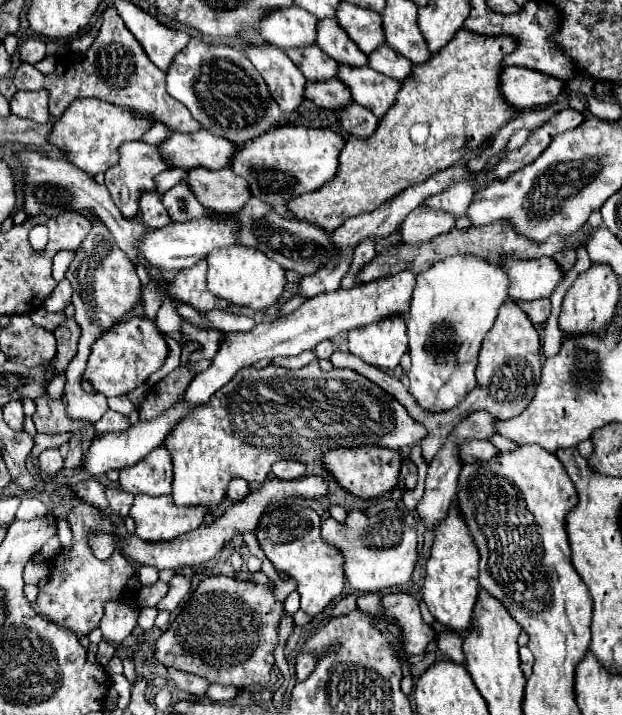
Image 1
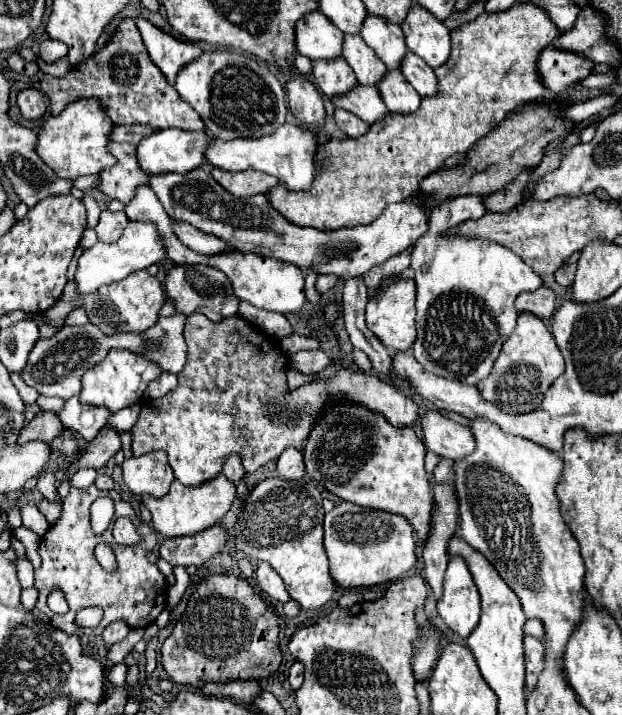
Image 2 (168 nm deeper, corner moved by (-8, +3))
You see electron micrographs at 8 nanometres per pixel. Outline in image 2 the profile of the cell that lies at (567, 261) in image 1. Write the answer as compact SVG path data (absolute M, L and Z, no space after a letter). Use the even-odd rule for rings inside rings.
M574 252L556 272L554 272L554 278L560 286L572 286L572 280L574 280L574 272L576 272L576 260L580 258L580 252Z

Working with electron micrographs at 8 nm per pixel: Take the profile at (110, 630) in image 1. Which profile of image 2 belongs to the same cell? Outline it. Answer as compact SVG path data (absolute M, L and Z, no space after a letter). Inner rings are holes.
M116 620L116 622L112 622L112 624L108 624L108 626L104 628L102 640L104 640L108 646L112 646L112 644L116 644L116 642L122 642L128 632L130 632L130 628L128 628L122 620Z

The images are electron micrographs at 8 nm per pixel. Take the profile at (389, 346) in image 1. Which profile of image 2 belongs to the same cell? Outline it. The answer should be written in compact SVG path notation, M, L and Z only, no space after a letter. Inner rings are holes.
M400 276L384 278L380 288L368 298L366 324L384 342L384 346L388 346L392 350L398 350L398 352L406 352L414 344L414 340L416 340L414 300L416 300L414 280L406 280L406 278L400 278Z

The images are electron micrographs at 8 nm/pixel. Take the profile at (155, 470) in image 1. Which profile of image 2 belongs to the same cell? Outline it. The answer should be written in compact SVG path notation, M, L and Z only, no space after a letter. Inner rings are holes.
M154 450L142 456L126 458L122 464L122 472L124 472L124 484L134 494L150 494L154 498L166 496L174 480L164 450Z

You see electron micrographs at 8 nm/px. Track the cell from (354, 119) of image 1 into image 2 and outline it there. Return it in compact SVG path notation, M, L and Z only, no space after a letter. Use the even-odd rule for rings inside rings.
M336 108L334 112L334 120L338 124L338 128L348 134L350 138L356 138L356 136L362 136L370 126L364 124L358 116L352 116L352 112L344 110L344 108Z

